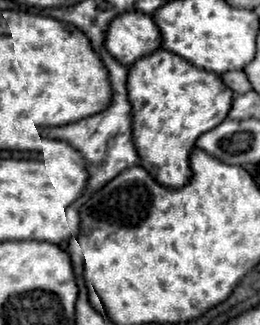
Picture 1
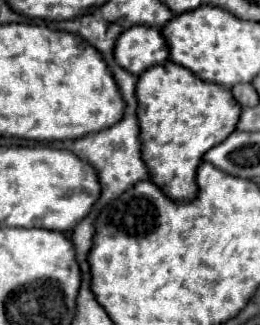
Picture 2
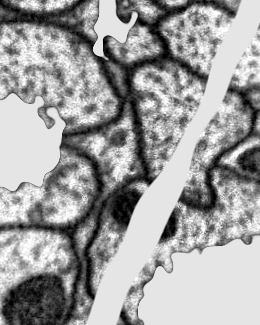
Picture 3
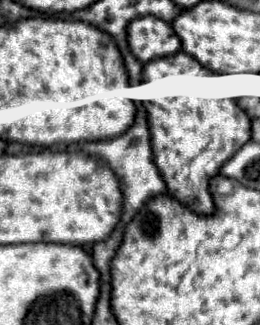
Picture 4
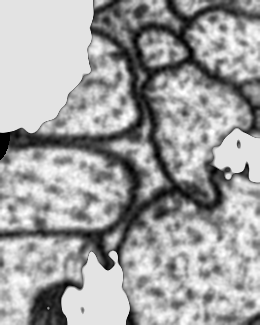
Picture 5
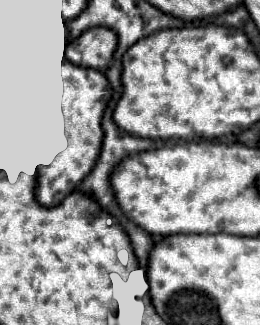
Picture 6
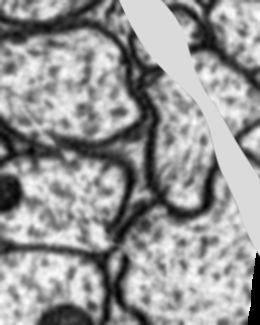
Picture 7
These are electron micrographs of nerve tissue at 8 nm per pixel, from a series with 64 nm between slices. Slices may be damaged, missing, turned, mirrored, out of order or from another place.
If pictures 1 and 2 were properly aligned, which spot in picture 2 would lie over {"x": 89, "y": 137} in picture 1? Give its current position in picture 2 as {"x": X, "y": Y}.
{"x": 92, "y": 150}

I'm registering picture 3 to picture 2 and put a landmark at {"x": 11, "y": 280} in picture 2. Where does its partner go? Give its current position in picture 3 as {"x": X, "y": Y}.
{"x": 5, "y": 277}

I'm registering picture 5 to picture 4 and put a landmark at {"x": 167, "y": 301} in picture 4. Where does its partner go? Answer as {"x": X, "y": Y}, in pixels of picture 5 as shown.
{"x": 164, "y": 280}

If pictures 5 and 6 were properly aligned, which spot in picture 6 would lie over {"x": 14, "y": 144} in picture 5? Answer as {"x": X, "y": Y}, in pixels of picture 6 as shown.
{"x": 245, "y": 144}

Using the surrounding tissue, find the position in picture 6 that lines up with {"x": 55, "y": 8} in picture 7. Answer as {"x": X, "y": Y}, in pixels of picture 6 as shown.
{"x": 184, "y": 5}

